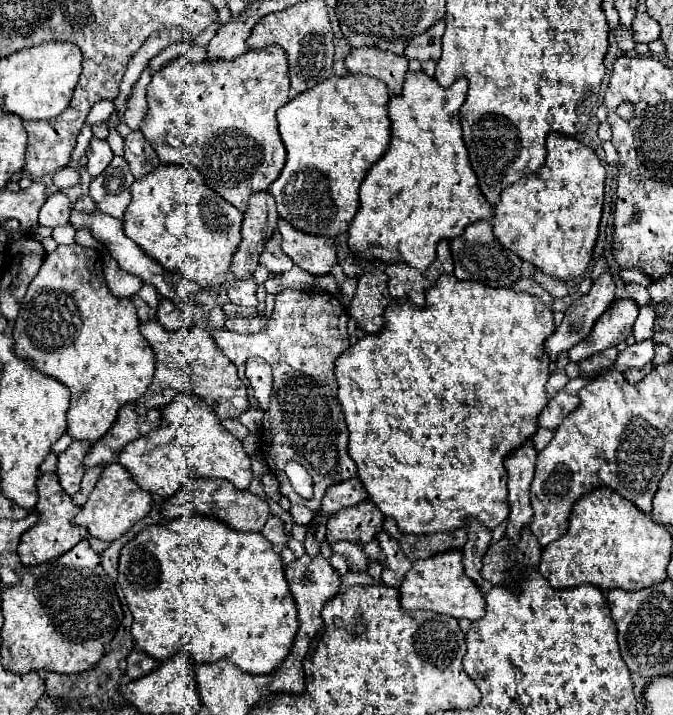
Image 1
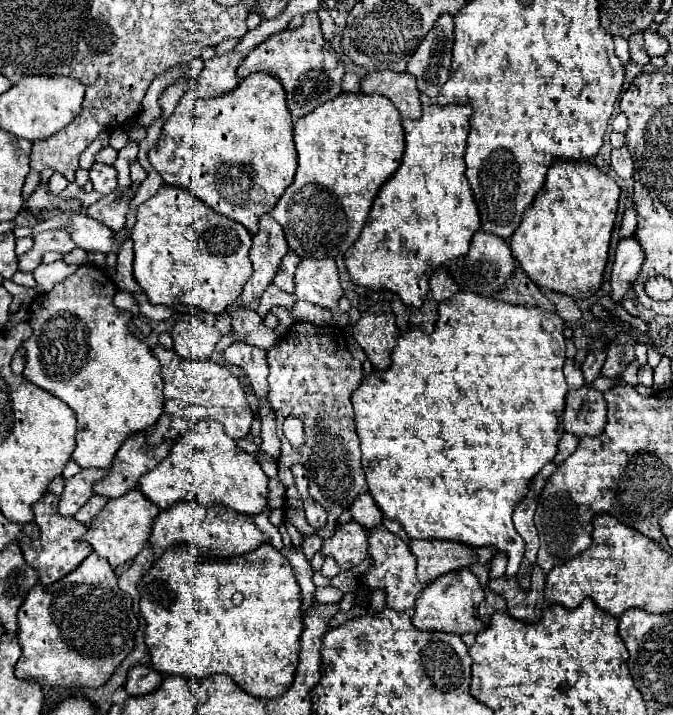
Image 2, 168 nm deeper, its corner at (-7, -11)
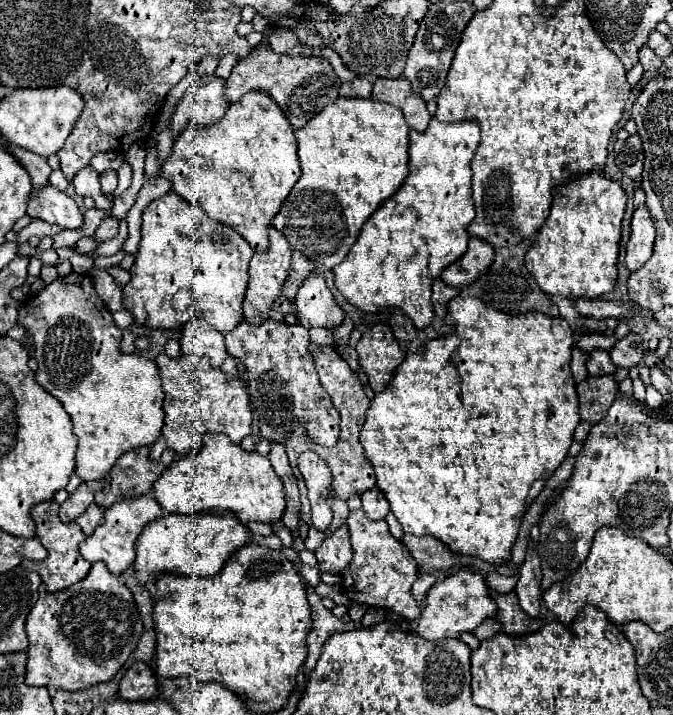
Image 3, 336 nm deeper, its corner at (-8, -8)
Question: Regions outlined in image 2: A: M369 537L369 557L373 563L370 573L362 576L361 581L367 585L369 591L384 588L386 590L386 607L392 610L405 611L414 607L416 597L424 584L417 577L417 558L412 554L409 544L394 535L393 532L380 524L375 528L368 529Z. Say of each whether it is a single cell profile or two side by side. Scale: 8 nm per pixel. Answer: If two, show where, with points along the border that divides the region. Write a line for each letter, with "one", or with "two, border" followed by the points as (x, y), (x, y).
A: one

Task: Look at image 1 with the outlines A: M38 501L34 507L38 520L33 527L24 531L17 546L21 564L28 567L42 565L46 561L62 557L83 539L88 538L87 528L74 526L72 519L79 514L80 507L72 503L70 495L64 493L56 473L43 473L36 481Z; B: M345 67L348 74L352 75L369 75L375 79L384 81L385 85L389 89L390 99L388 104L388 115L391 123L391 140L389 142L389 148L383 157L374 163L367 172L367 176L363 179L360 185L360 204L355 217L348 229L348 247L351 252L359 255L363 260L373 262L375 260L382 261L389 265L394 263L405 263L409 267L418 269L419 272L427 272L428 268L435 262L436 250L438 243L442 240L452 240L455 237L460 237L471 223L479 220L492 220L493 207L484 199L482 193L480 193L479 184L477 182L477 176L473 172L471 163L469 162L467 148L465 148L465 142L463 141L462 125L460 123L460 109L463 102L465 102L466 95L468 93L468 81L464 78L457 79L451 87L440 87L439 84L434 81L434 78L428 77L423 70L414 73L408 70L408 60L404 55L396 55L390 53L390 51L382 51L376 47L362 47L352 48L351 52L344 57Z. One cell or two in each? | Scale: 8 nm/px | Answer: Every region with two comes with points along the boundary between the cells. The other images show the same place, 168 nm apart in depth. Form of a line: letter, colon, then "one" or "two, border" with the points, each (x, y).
A: one
B: two, border (408, 70), (405, 74), (401, 91), (398, 94), (390, 95)

